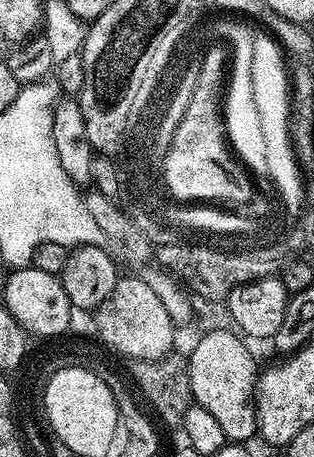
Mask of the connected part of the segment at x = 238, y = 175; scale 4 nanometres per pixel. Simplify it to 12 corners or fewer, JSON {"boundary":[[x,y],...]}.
{"boundary":[[227,51],[197,67],[170,146],[179,201],[245,203],[254,180],[226,138]]}

